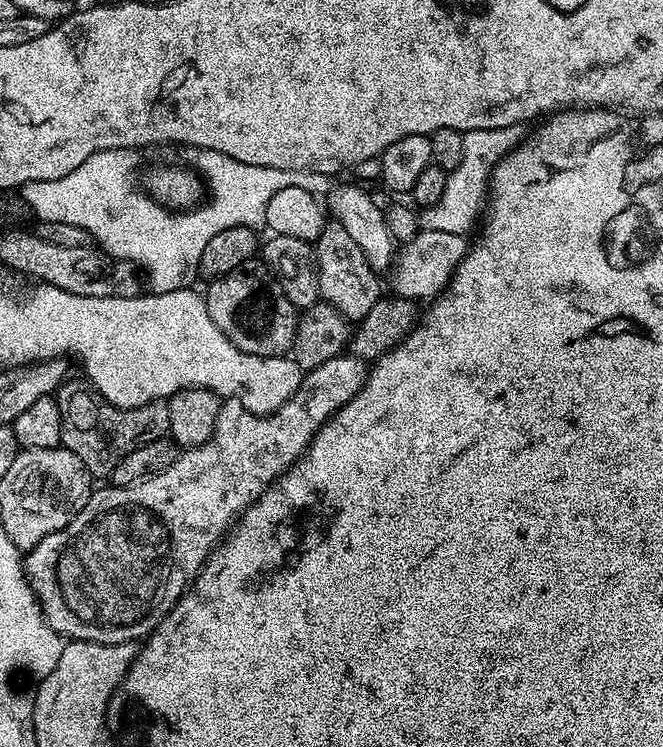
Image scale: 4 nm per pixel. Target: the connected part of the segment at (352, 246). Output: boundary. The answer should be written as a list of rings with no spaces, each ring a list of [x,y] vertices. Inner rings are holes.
[[[325,223],[322,234],[314,241],[316,268],[320,272],[320,295],[323,303],[334,306],[349,322],[359,322],[366,318],[382,297],[381,277],[366,262],[366,254],[358,250],[354,238],[350,238],[341,224]]]

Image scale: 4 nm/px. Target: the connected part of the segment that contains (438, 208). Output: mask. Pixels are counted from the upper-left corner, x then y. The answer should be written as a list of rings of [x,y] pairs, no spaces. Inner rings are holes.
[[[521,125],[506,126],[498,130],[474,130],[464,133],[464,145],[462,146],[462,162],[454,171],[448,173],[446,190],[442,198],[433,206],[425,208],[419,213],[420,226],[423,230],[446,230],[446,234],[458,234],[464,236],[481,219],[486,208],[488,198],[488,182],[492,179],[492,172],[496,169],[496,163],[507,152],[514,151],[520,141],[525,139],[526,132]]]

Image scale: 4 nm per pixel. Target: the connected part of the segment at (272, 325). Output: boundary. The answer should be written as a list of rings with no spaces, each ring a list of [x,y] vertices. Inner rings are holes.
[[[255,259],[230,270],[230,274],[217,276],[206,291],[210,318],[238,350],[255,356],[282,356],[292,351],[298,309],[282,290],[268,267]]]

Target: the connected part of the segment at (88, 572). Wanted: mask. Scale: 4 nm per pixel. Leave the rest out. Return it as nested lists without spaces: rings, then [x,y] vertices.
[[[341,354],[330,358],[330,362],[322,362],[322,366],[318,368],[307,369],[300,382],[300,391],[292,395],[291,400],[286,401],[271,416],[256,416],[250,410],[246,410],[242,406],[242,402],[231,398],[225,399],[218,410],[218,422],[214,426],[212,437],[206,442],[202,442],[202,446],[183,449],[179,458],[174,462],[174,466],[166,466],[166,470],[162,470],[162,474],[151,476],[148,480],[139,480],[137,484],[129,484],[126,488],[97,487],[93,491],[92,497],[86,502],[84,509],[61,532],[46,534],[46,538],[42,538],[42,542],[38,542],[33,548],[27,549],[24,556],[24,571],[28,573],[28,583],[36,592],[36,599],[41,612],[48,620],[48,625],[59,636],[68,640],[89,640],[99,644],[126,644],[140,642],[147,638],[162,622],[162,618],[166,618],[166,614],[170,614],[170,610],[184,597],[185,592],[189,591],[192,581],[195,580],[196,575],[208,561],[208,555],[228,535],[233,525],[239,521],[240,515],[256,503],[260,499],[260,495],[266,489],[273,487],[280,477],[308,451],[308,445],[312,443],[312,439],[318,434],[321,426],[326,424],[335,412],[342,410],[342,406],[346,406],[346,402],[350,402],[354,398],[354,394],[358,394],[362,390],[365,375],[365,361],[349,354]]]

